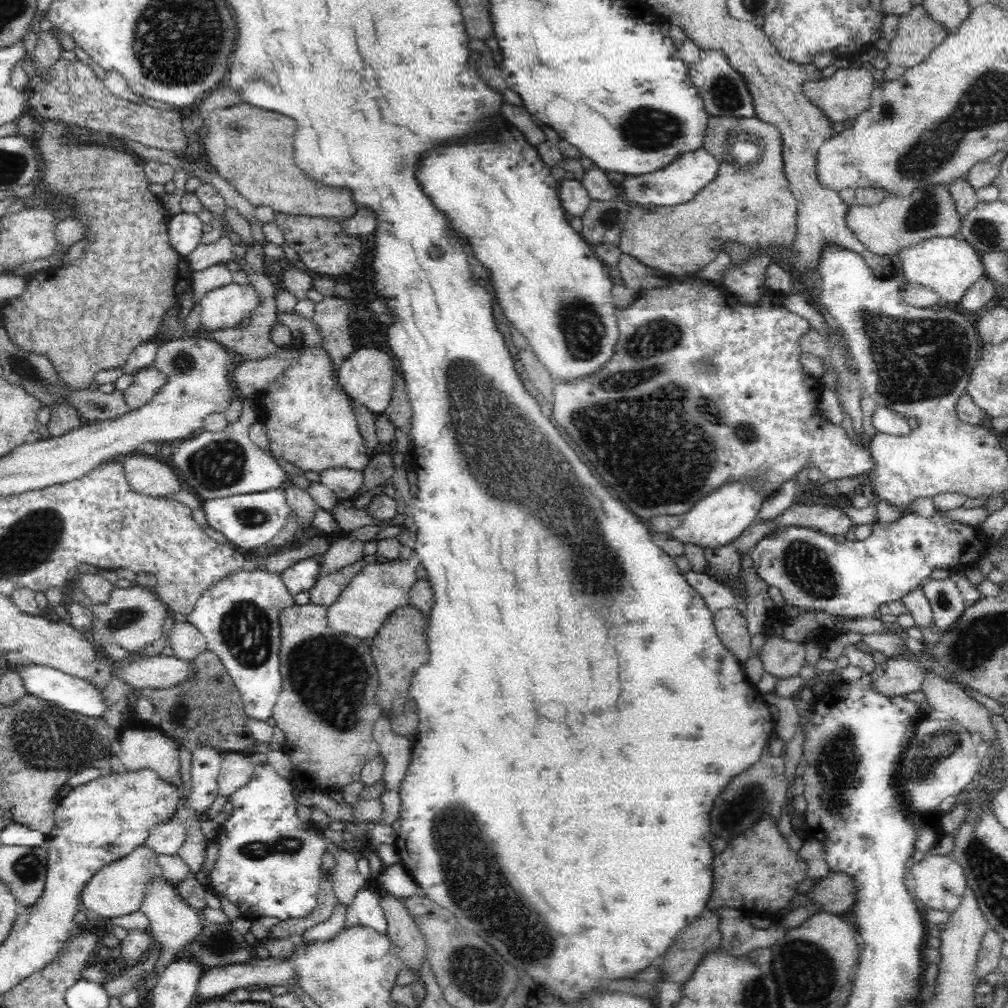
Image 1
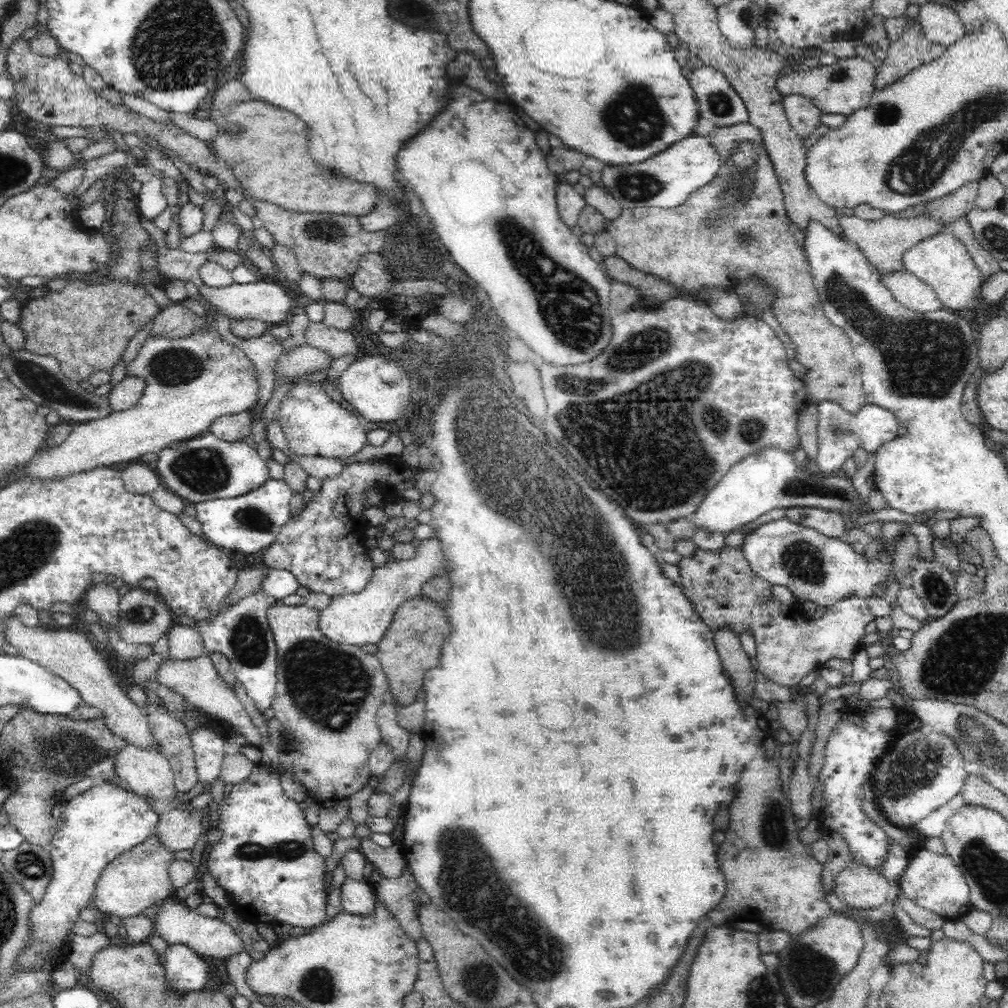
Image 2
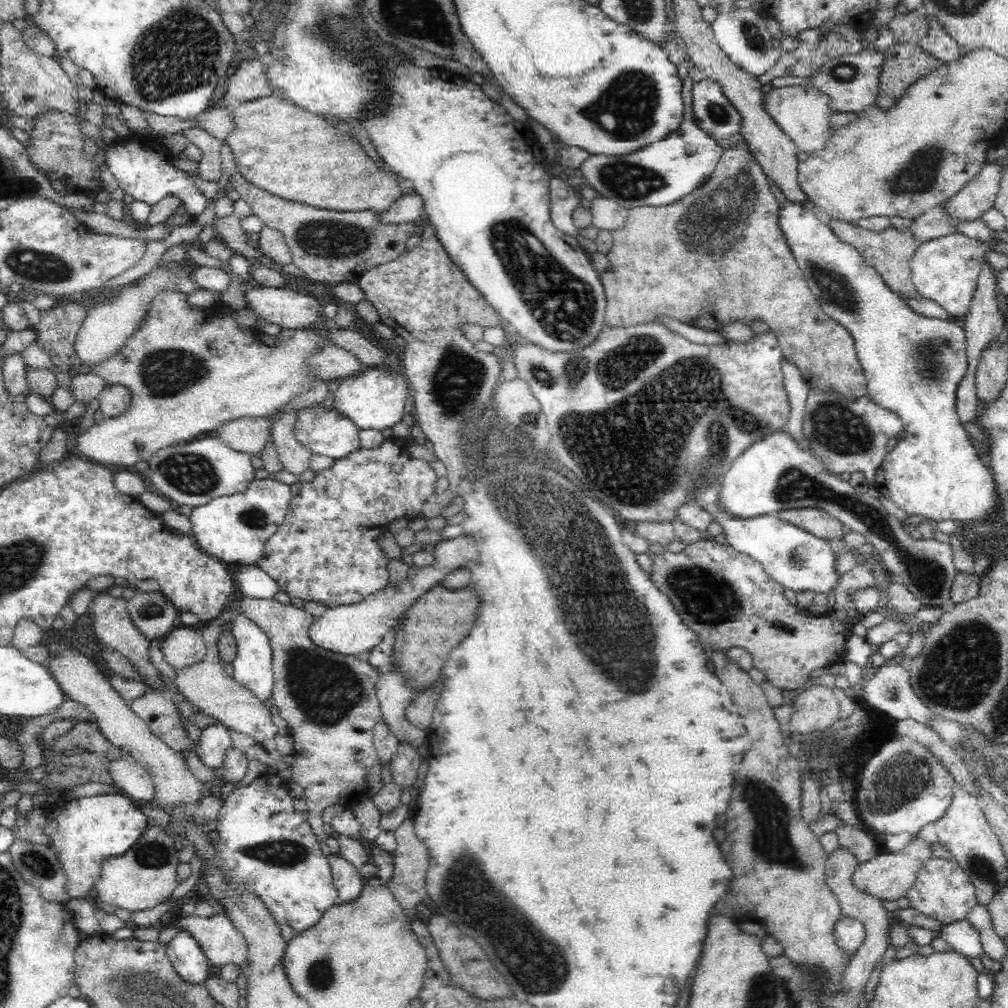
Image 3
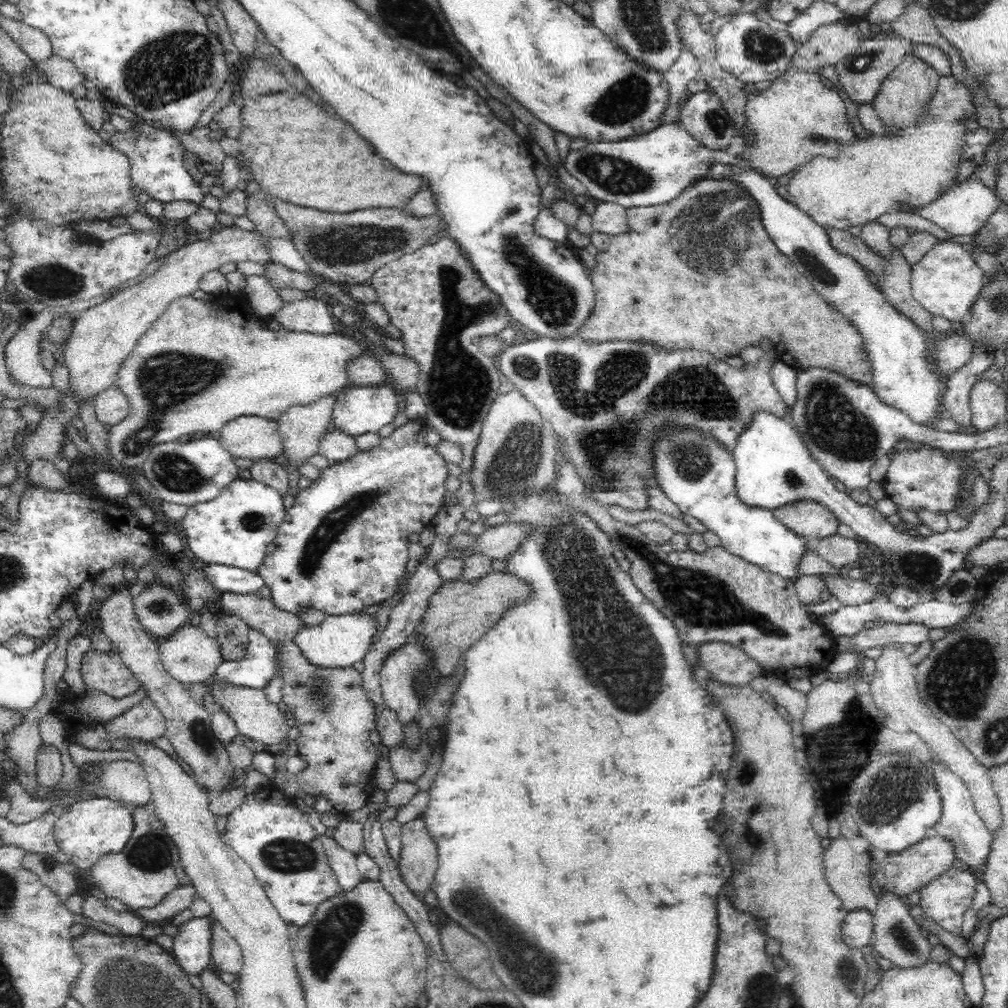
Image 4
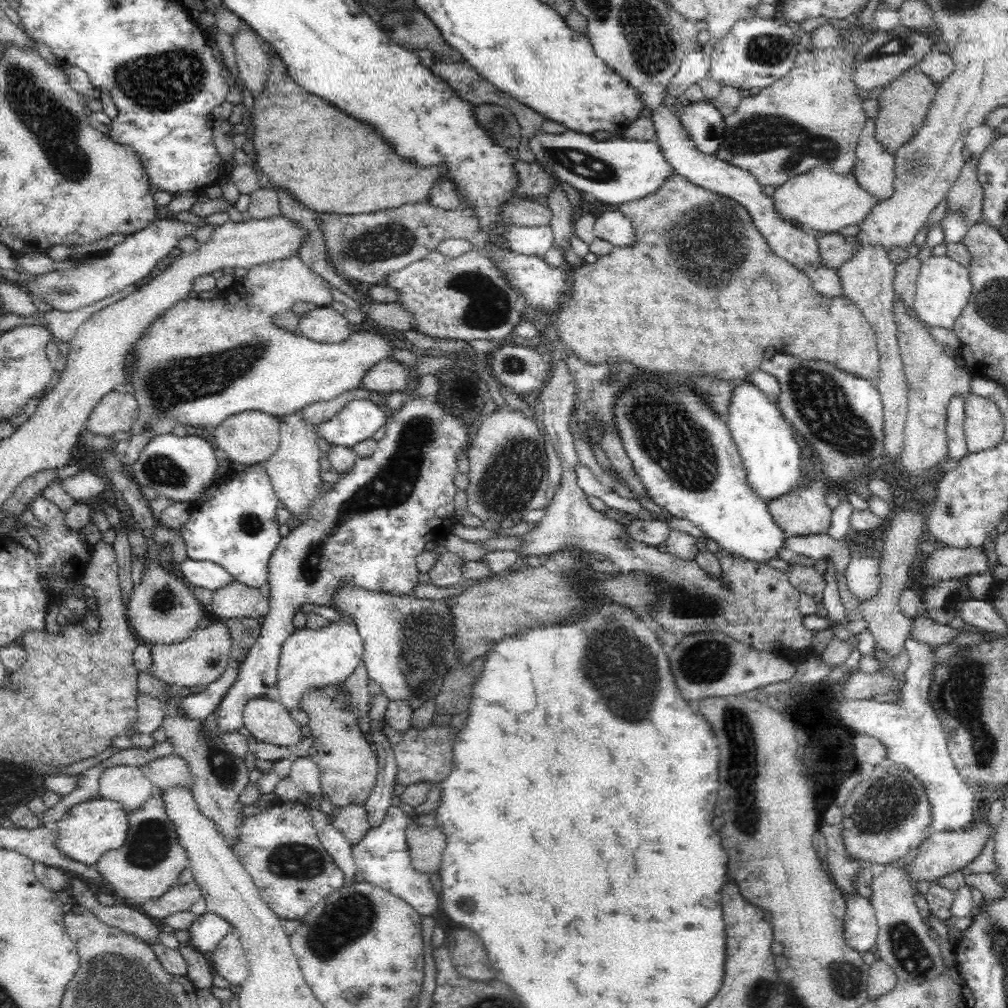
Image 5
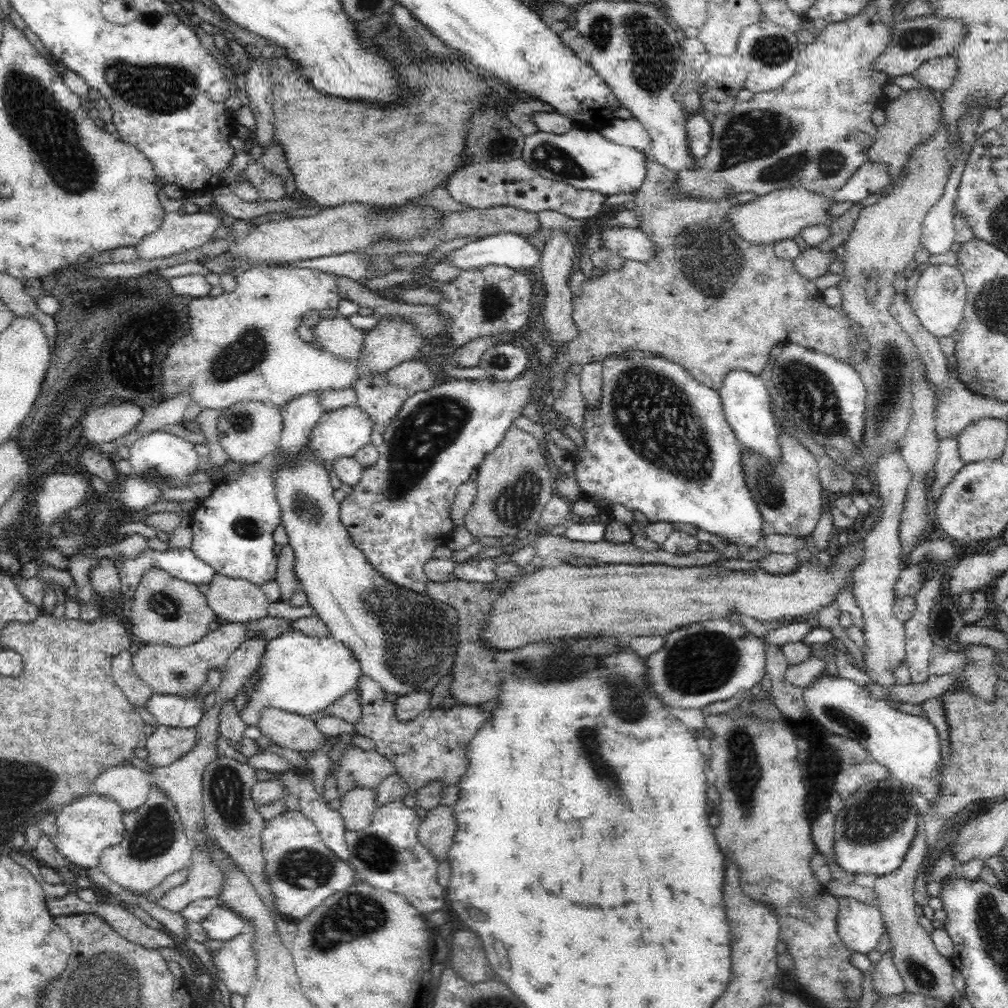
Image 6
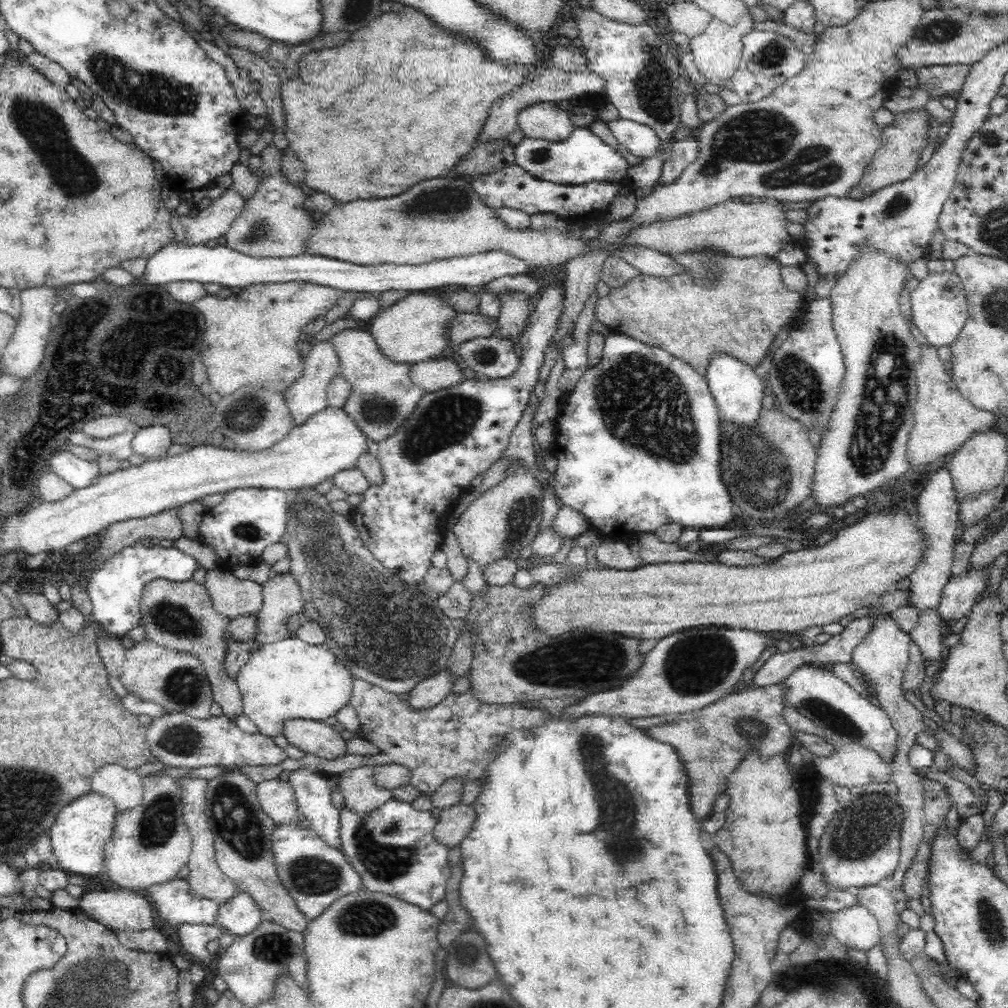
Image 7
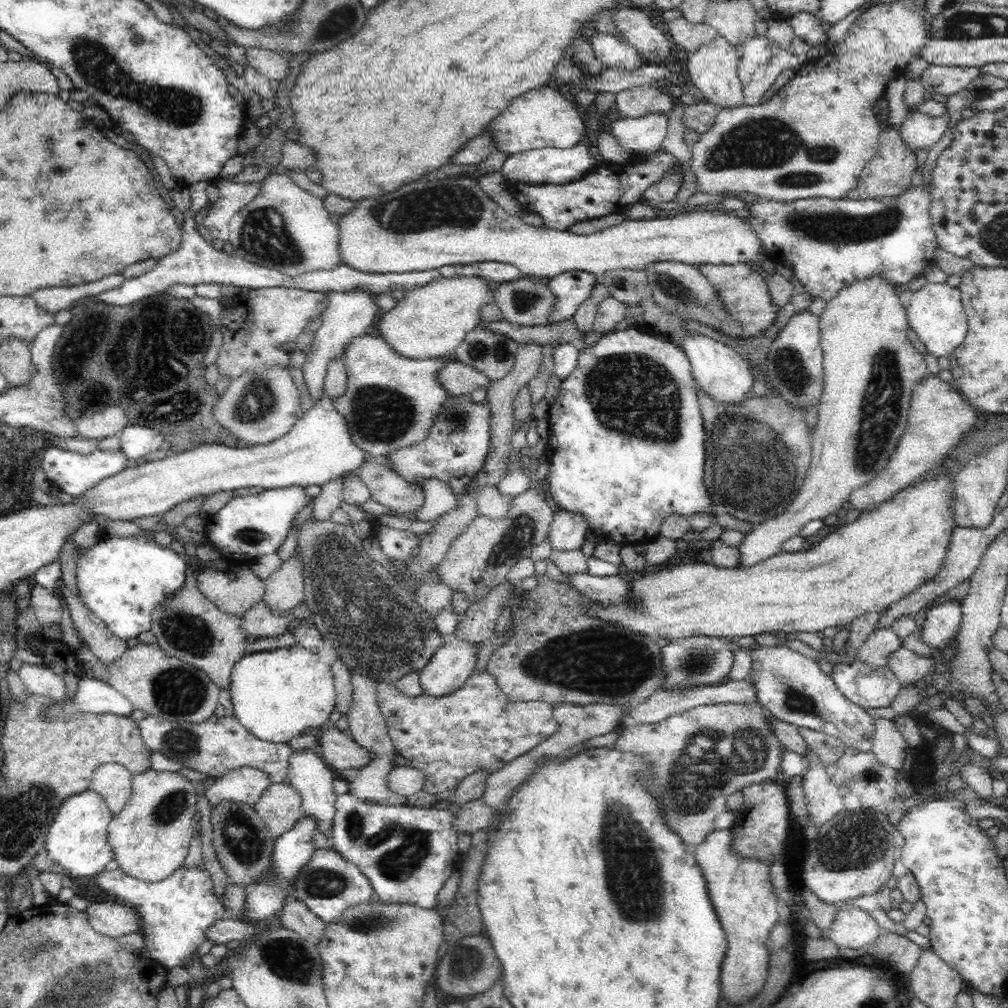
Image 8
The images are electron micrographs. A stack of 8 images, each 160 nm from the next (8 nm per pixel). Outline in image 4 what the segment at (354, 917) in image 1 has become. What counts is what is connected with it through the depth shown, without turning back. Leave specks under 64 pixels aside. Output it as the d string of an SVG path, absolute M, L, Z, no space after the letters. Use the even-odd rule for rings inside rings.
M324 833L320 834L320 840L329 865L332 867L334 874L337 876L337 881L343 890L352 890L361 883L361 874L356 866L356 855L342 848L333 837L327 836Z

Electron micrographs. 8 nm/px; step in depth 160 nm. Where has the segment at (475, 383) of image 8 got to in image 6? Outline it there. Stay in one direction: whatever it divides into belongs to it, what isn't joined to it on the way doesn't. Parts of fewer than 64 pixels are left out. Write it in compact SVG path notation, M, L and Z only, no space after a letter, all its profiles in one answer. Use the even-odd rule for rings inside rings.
M422 359L406 361L387 370L385 379L394 386L403 386L410 395L430 390L438 384L438 376Z

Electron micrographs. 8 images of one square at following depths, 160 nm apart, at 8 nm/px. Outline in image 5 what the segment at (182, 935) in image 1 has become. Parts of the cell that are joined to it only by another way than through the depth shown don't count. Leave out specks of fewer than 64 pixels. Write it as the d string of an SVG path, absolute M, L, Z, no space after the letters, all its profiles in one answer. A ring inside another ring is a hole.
M228 933L209 955L212 969L228 981L229 986L241 986L247 979L248 961L239 933Z

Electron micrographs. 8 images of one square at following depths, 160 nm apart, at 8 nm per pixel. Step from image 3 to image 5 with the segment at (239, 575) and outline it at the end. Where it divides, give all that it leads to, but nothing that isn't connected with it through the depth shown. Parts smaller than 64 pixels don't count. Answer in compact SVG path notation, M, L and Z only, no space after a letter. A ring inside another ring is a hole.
M187 558L180 564L182 576L194 586L218 590L224 588L228 582L233 582L233 576L214 562L196 562Z

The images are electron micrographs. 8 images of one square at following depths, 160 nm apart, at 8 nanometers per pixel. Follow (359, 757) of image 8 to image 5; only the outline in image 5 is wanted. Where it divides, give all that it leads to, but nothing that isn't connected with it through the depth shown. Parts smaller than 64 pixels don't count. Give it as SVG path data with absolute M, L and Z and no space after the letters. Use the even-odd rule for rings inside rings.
M272 696L248 701L243 708L243 726L258 742L291 747L306 738L290 711Z

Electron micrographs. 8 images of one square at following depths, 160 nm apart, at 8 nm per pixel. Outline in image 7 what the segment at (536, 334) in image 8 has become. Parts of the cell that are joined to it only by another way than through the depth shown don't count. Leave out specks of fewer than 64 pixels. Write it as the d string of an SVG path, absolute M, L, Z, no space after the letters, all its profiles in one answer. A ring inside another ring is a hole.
M458 313L449 324L450 347L474 338L494 336L498 332L497 318L487 318L479 313Z

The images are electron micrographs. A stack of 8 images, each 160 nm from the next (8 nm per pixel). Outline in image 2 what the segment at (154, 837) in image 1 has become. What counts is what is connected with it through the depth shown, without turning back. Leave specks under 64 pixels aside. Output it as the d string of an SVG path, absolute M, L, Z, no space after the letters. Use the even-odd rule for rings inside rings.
M194 808L189 812L182 809L168 810L159 817L155 834L170 852L191 850L198 842L198 837L202 839L204 817L204 808Z

